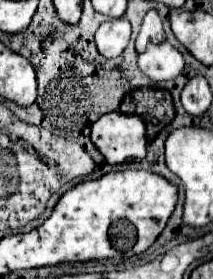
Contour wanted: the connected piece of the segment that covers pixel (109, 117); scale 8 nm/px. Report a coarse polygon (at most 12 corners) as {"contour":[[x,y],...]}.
{"contour":[[111,111],[91,141],[111,165],[147,151],[145,123]]}

